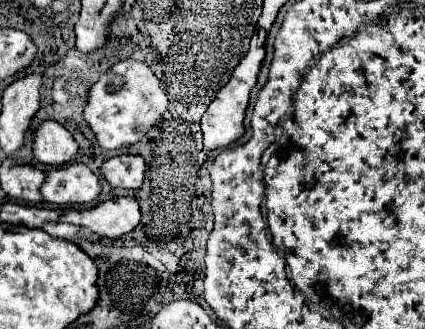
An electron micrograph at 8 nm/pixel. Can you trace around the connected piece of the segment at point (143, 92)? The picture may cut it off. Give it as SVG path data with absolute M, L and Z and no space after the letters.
M124 59L116 63L114 69L100 75L100 79L88 89L88 101L82 115L102 149L120 149L142 139L162 119L168 103L170 101L150 67L140 61Z

